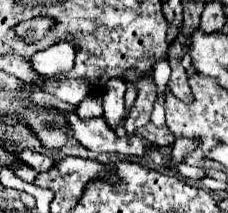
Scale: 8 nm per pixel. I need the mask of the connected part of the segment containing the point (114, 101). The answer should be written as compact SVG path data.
M111 80L103 90L103 118L111 126L111 130L117 130L117 126L125 118L125 90L127 84L123 80Z

